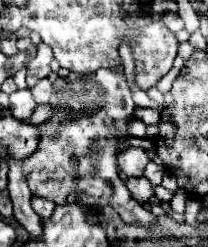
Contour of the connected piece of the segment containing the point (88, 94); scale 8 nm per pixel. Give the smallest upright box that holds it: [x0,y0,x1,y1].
[23,71,155,227]

